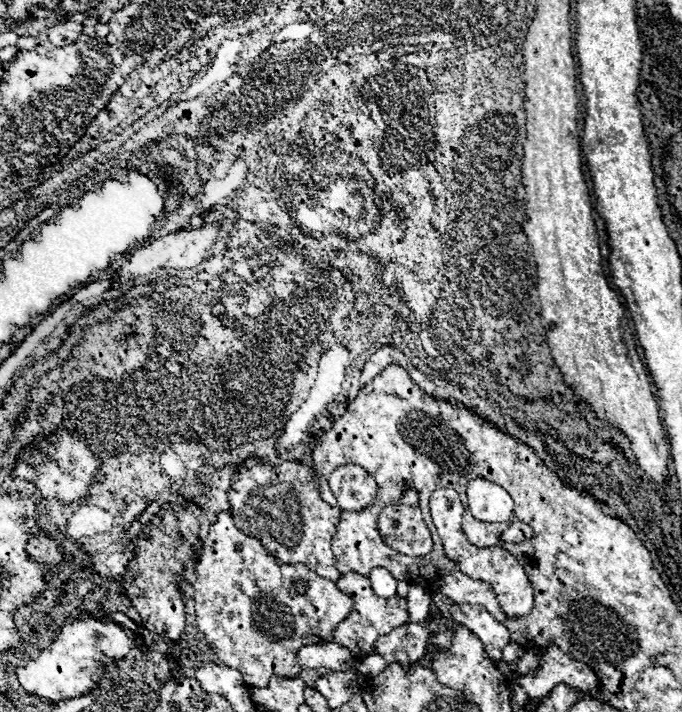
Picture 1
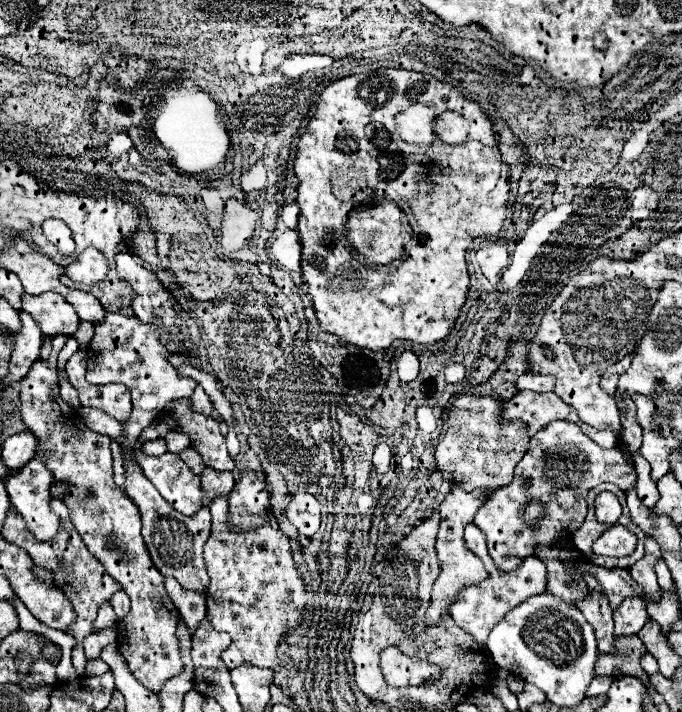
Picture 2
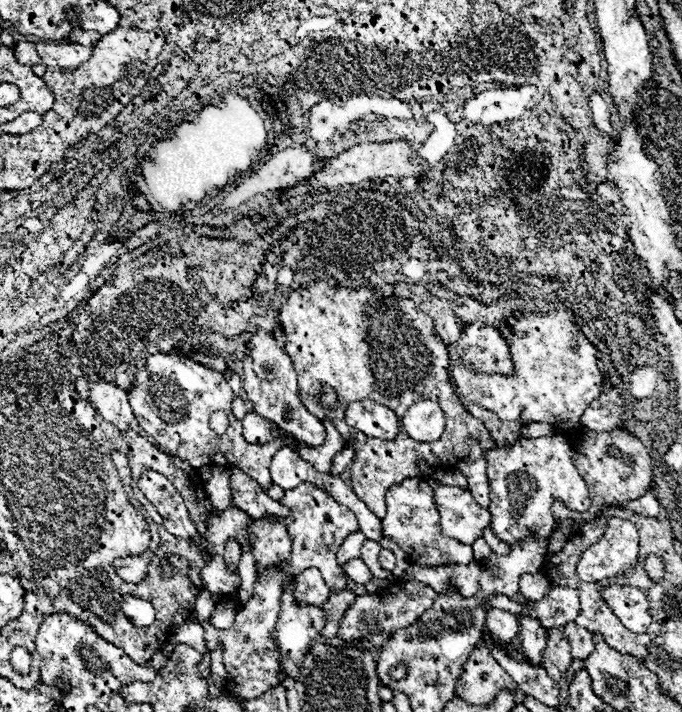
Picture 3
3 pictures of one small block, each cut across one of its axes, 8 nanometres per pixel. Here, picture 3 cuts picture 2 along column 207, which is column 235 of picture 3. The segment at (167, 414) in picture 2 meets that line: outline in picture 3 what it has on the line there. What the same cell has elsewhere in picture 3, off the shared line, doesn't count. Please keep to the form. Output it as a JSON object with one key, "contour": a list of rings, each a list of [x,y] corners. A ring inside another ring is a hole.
{"contour":[[[152,354],[146,360],[146,366],[136,372],[128,398],[140,428],[154,438],[162,452],[178,456],[194,468],[212,464],[214,458],[226,458],[228,464],[238,464],[238,468],[256,480],[268,494],[272,486],[270,460],[284,446],[284,442],[276,438],[264,446],[256,446],[244,440],[242,422],[232,414],[234,392],[220,372],[206,368],[188,356]],[[218,410],[224,410],[230,422],[224,436],[218,436],[210,428],[210,416]]]}

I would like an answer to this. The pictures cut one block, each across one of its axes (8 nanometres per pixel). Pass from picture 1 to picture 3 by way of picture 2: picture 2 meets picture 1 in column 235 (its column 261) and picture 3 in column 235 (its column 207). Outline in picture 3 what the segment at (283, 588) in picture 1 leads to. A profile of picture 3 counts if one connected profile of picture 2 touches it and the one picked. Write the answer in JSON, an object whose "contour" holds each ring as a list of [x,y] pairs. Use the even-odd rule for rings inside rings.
{"contour":[[[228,540],[226,542],[224,560],[226,560],[226,564],[228,564],[230,570],[236,570],[238,568],[238,560],[240,560],[240,544],[238,542],[234,542],[234,540]],[[238,592],[234,594],[224,594],[222,602],[216,604],[212,616],[210,616],[210,626],[222,630],[222,628],[230,628],[234,624],[234,616],[236,616],[236,600],[238,600]]]}

